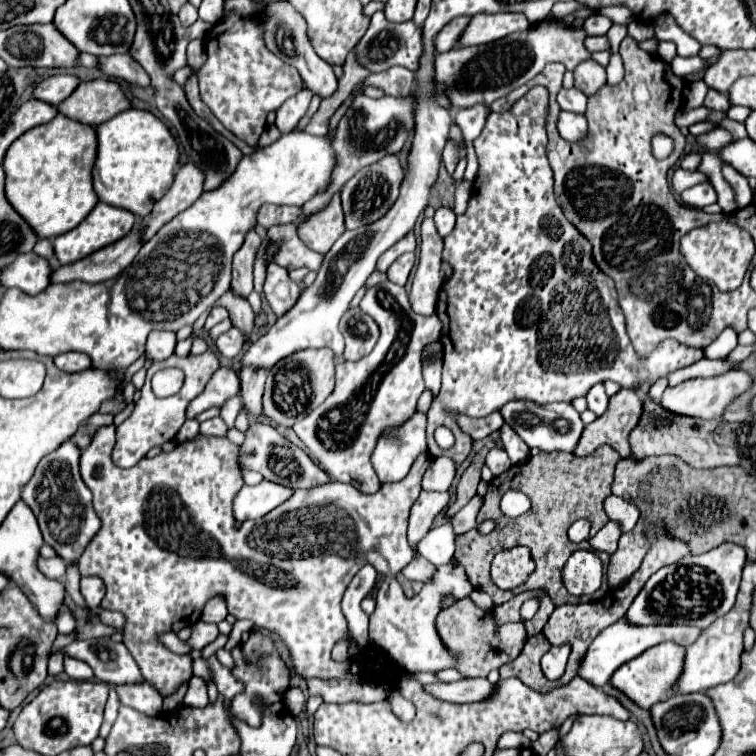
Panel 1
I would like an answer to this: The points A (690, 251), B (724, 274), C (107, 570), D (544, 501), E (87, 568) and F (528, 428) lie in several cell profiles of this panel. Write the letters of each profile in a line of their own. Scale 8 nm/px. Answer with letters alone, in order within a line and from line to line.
A B
C E
D
F

